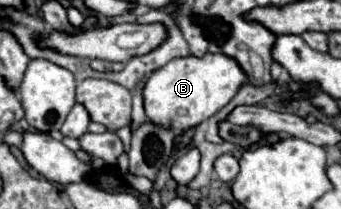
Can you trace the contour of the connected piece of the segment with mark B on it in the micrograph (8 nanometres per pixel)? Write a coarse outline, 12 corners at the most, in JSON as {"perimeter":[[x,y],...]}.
{"perimeter":[[173,59],[143,87],[147,119],[181,133],[245,83],[235,59]]}

